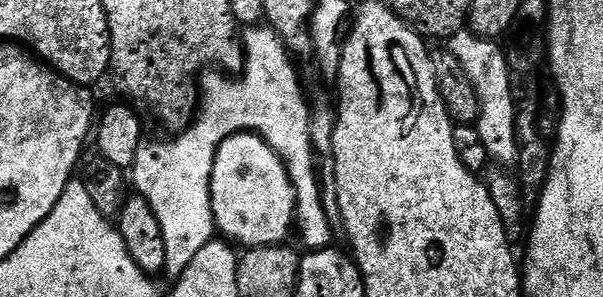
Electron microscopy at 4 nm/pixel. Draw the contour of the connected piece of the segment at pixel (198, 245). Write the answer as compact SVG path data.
M261 25L248 30L245 30L242 35L242 42L244 45L244 69L242 77L235 83L235 78L225 77L220 73L208 73L203 76L202 79L202 94L198 99L198 110L192 120L192 126L186 131L179 132L175 136L176 139L172 143L172 155L156 155L152 159L152 191L150 190L150 198L152 201L152 208L154 213L158 217L158 221L162 225L162 233L166 237L166 253L168 254L167 270L173 271L173 276L179 277L184 274L184 270L190 265L196 257L198 257L198 251L205 247L207 243L213 242L214 236L217 234L216 222L214 221L214 213L212 212L212 198L210 197L210 181L212 180L212 170L214 169L214 159L218 153L218 149L224 141L230 138L231 135L238 135L241 133L255 133L260 136L261 139L265 139L268 144L273 147L275 151L279 151L280 158L285 160L288 165L288 176L290 181L296 187L296 216L298 218L298 235L304 238L304 243L308 246L309 252L322 251L333 246L332 234L334 234L334 228L332 222L326 217L326 209L324 208L324 202L322 201L322 193L320 192L320 176L316 174L316 152L312 149L312 142L310 141L310 103L304 100L304 91L300 88L300 79L296 76L296 67L292 63L288 63L290 60L290 52L287 47L284 46L284 42L277 37L276 32L267 25Z

